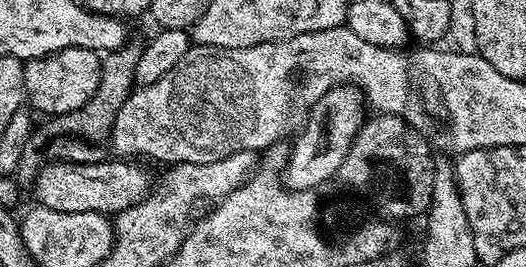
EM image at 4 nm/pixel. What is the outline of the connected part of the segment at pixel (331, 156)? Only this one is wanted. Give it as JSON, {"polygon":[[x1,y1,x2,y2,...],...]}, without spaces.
{"polygon":[[335,86,318,95,314,102,316,104,307,118,307,127,289,146,285,171,285,185,289,190,316,191,322,182,334,179,341,164,345,164,345,156,349,156,349,148,365,121,365,99,358,86]]}

